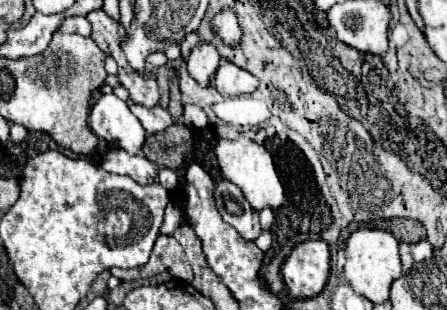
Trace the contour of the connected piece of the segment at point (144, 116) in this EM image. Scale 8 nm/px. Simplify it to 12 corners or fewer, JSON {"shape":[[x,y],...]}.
{"shape":[[130,105],[142,127],[152,135],[178,123],[160,105]]}

